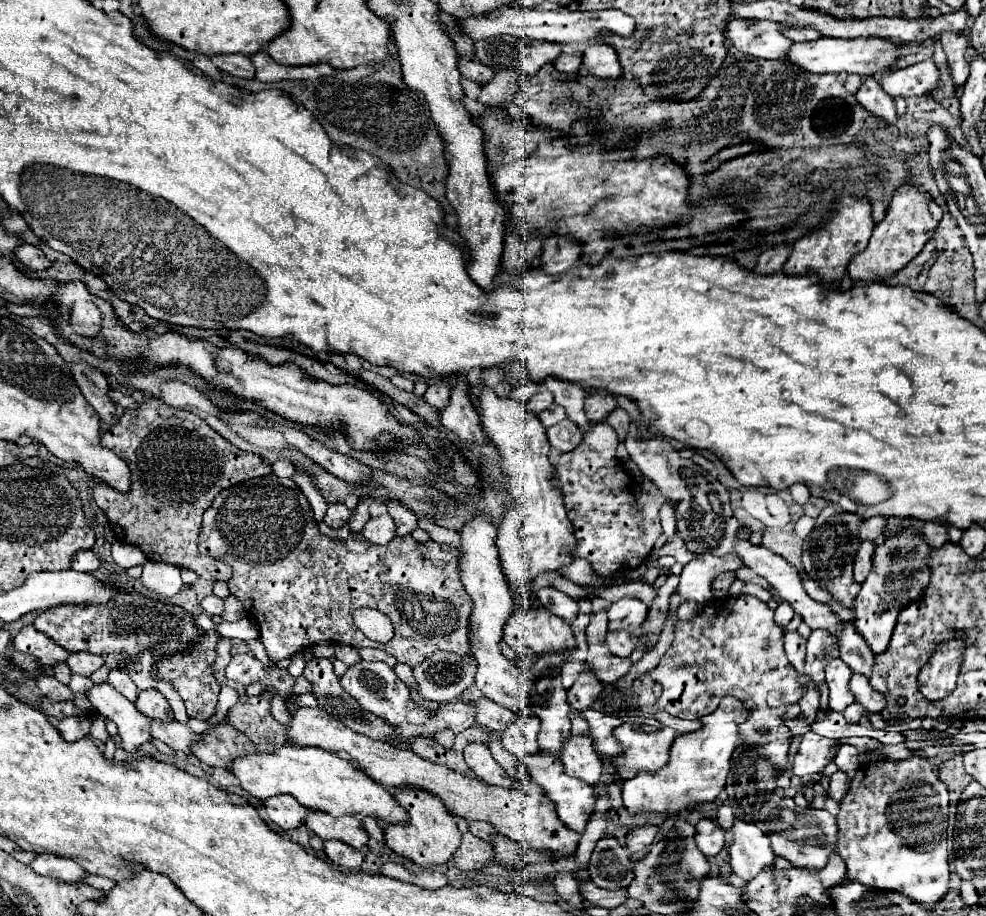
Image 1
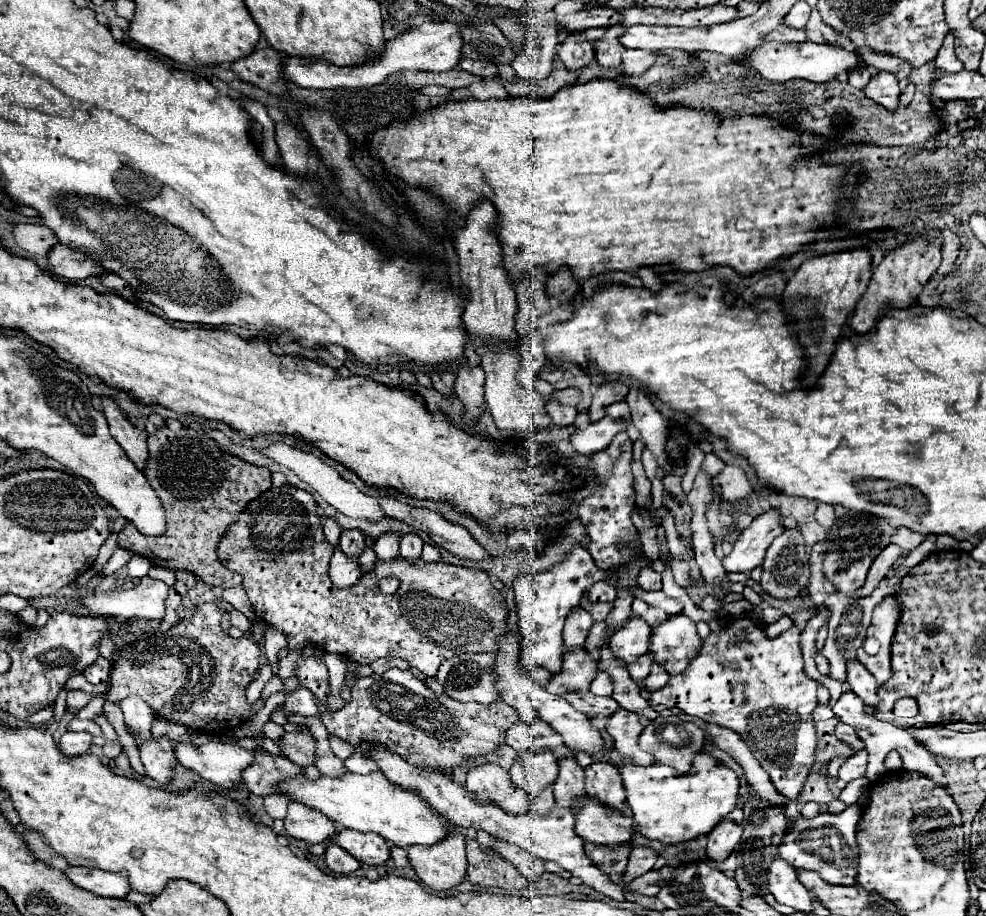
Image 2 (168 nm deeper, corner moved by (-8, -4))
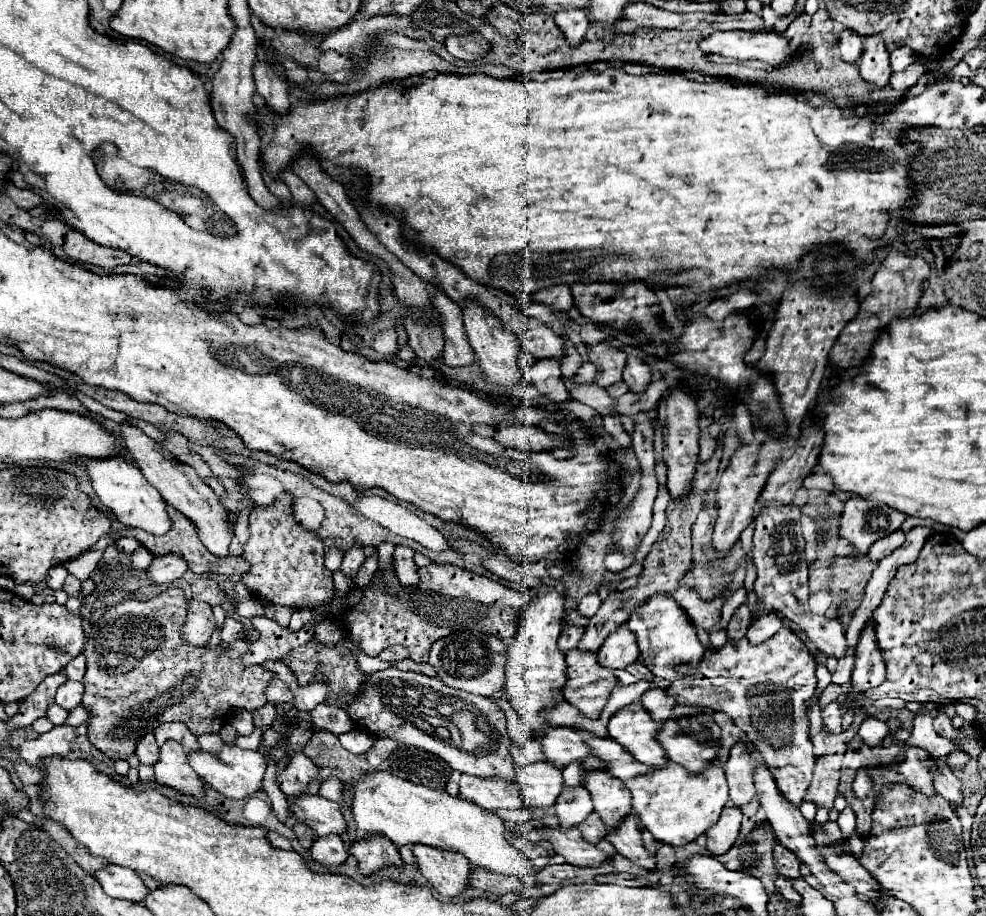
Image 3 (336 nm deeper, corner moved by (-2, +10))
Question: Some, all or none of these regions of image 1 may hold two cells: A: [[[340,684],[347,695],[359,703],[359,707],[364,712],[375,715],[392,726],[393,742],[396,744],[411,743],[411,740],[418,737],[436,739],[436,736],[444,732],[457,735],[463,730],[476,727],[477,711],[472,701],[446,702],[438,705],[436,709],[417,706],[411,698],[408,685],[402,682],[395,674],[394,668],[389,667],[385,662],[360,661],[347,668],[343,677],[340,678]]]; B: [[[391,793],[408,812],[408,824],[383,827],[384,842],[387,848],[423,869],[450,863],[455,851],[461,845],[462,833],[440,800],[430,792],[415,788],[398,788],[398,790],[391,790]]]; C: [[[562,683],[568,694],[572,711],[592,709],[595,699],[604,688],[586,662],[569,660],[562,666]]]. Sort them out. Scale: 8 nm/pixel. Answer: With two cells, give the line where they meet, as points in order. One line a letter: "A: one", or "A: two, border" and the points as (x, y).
A: one
B: one
C: two, border (589, 671), (582, 672), (567, 689)

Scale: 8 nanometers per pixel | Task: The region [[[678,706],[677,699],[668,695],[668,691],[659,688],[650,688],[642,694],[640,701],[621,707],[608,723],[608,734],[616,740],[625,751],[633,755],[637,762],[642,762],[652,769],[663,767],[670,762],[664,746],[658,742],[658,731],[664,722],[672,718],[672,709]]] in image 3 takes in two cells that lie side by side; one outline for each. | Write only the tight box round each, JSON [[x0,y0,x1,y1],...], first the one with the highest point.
[[640,688,678,726],[608,701,670,769]]

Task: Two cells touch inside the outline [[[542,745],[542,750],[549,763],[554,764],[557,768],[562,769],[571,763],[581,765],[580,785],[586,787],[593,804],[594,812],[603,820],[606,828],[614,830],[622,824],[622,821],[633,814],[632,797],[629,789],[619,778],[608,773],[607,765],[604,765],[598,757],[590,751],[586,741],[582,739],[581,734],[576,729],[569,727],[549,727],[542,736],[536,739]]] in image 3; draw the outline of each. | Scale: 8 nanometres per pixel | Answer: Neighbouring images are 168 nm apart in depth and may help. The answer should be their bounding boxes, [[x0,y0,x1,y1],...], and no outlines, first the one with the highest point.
[[536,727,608,787],[585,770,633,829]]

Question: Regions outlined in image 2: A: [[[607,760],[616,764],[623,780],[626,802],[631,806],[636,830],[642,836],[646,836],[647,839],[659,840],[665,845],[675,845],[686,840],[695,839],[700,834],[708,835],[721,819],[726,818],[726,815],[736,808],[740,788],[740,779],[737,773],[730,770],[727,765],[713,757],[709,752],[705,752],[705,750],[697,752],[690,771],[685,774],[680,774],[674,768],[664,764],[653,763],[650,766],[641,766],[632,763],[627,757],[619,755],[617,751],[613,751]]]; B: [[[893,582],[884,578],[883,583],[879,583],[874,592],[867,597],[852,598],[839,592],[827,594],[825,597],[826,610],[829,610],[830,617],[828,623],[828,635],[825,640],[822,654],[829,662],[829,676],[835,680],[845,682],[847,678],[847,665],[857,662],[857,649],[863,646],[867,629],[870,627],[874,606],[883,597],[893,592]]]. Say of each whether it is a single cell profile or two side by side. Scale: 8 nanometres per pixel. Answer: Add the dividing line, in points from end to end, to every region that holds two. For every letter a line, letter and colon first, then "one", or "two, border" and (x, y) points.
A: one
B: one

